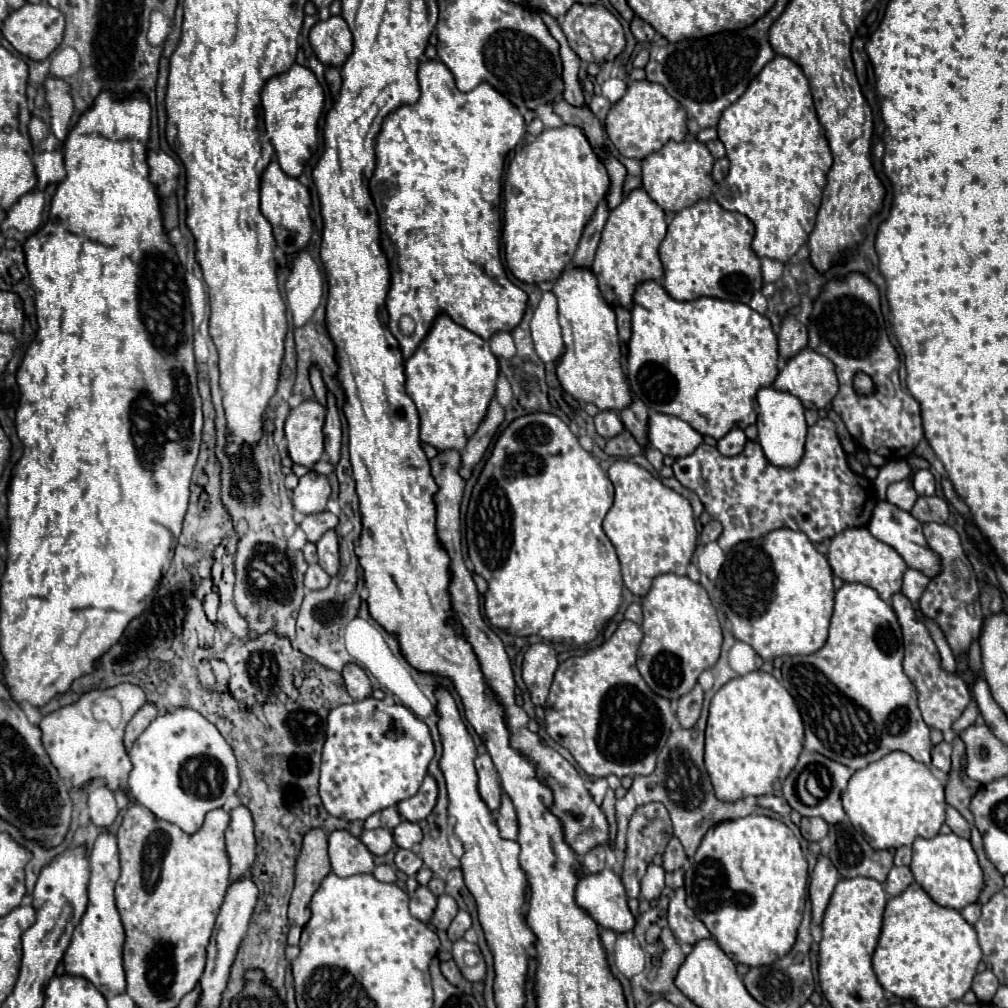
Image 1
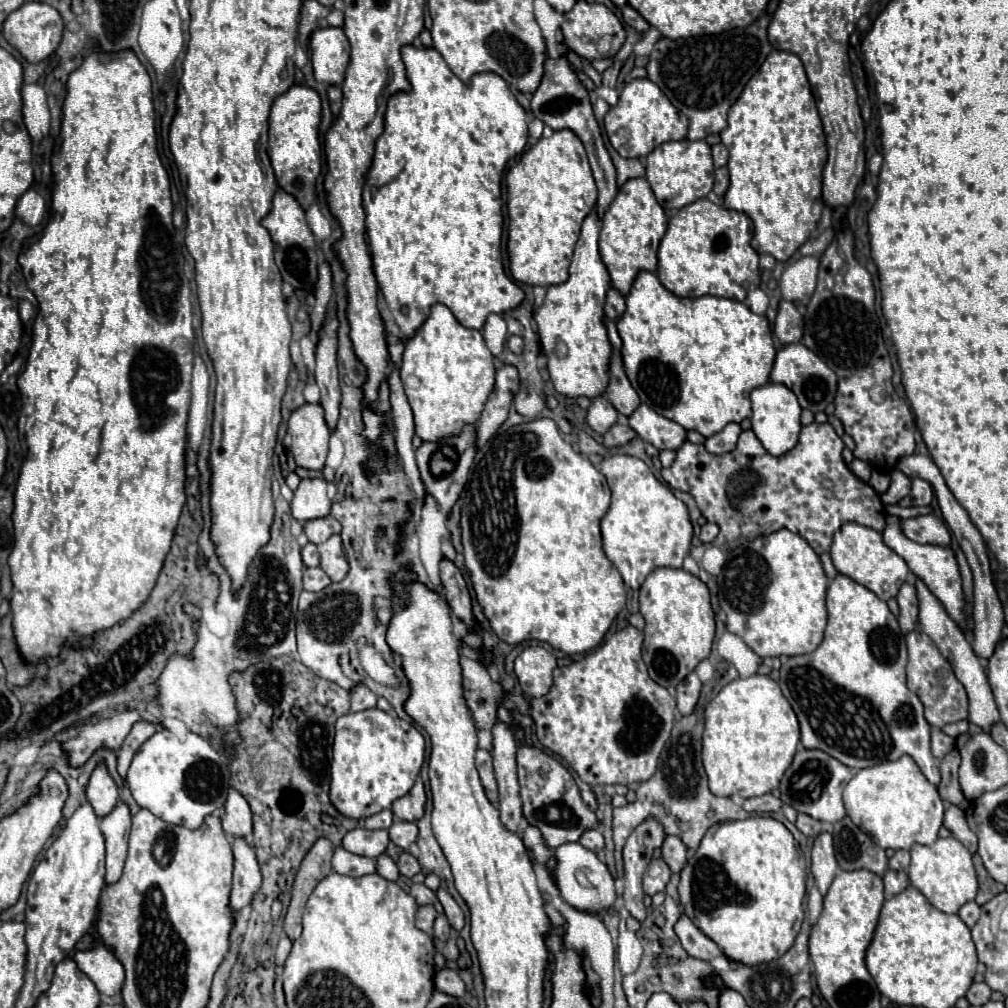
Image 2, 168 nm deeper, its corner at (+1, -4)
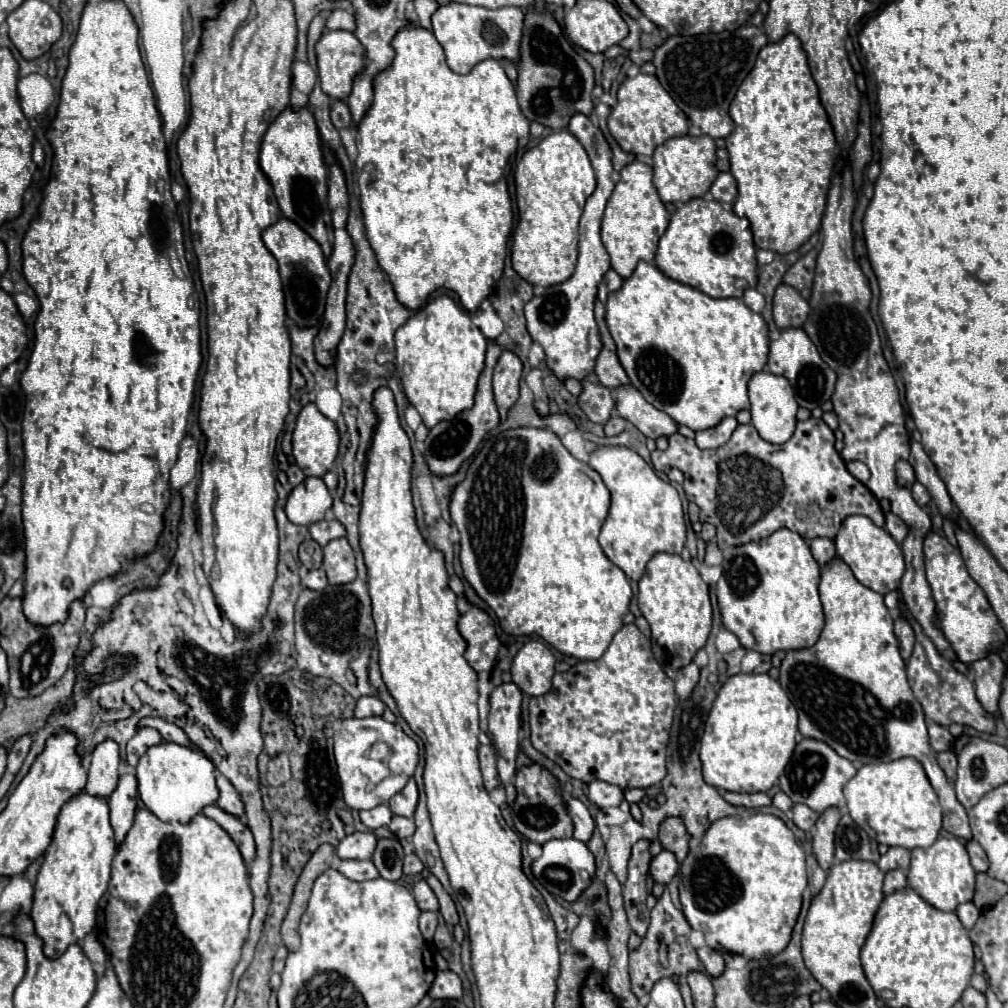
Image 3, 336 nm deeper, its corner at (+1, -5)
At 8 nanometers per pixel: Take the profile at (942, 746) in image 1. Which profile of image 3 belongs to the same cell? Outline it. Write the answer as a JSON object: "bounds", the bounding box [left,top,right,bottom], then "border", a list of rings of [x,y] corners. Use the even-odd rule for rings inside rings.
{"bounds":[927,724,953,752],"border":[[[929,724],[927,726],[929,730],[929,742],[931,742],[931,748],[935,752],[943,752],[943,750],[951,750],[953,746],[953,736],[947,728],[943,728],[941,724]]]}

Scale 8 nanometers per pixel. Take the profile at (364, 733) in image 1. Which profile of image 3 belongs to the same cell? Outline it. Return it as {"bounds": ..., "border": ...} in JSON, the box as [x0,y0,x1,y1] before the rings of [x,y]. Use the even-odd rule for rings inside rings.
{"bounds":[333,716,419,810],"border":[[[379,716],[363,720],[359,718],[343,720],[339,730],[334,733],[333,740],[343,798],[347,806],[353,810],[369,810],[387,802],[407,784],[419,762],[417,742],[409,738],[401,728]]]}

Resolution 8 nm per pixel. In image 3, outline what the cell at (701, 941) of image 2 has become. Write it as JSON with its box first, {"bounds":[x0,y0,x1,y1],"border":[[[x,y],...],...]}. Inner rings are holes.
{"bounds":[697,946,725,978],"border":[[[703,946],[697,952],[699,952],[699,958],[701,958],[701,962],[703,962],[703,966],[705,966],[705,970],[707,970],[709,976],[715,978],[715,976],[723,974],[725,962],[723,962],[723,958],[717,952],[713,952],[709,946]]]}

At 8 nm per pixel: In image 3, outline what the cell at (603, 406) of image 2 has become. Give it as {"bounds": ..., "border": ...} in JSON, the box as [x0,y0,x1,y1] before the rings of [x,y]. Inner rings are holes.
{"bounds":[579,378,615,422],"border":[[[591,378],[581,380],[581,394],[579,394],[579,408],[587,414],[591,422],[607,422],[611,418],[611,412],[615,408],[615,400],[609,388],[601,386],[599,382],[593,382]]]}

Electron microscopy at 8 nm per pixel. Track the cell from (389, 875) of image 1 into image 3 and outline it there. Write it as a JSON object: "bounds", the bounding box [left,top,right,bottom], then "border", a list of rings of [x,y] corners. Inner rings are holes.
{"bounds":[371,838,403,880],"border":[[[379,838],[371,860],[377,866],[381,878],[385,878],[385,880],[399,880],[401,878],[403,848],[397,838]]]}

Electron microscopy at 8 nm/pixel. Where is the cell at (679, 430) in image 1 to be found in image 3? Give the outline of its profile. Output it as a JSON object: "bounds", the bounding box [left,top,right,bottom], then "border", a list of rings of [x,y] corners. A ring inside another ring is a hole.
{"bounds":[615,384,677,440],"border":[[[625,384],[615,388],[615,400],[617,414],[637,426],[647,438],[657,440],[659,436],[671,436],[677,432],[675,420],[649,404],[635,386]]]}

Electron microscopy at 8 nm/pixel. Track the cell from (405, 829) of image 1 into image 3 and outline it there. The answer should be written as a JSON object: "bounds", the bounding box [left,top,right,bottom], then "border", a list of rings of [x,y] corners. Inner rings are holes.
{"bounds":[389,816,415,840],"border":[[[393,816],[393,822],[389,824],[389,830],[401,840],[401,838],[413,836],[415,822],[411,818],[405,818],[405,816]]]}

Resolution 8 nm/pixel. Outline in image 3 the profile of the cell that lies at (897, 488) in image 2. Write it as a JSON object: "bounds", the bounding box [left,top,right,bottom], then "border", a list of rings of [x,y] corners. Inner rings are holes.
{"bounds":[897,460,915,488],"border":[[[899,460],[897,462],[897,482],[901,486],[907,486],[907,488],[911,484],[915,484],[915,470],[913,470],[913,466],[907,460]]]}

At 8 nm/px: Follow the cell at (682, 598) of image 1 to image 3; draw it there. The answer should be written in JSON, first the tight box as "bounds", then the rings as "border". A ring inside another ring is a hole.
{"bounds":[637,552,711,670],"border":[[[657,552],[638,583],[637,601],[641,614],[651,626],[651,646],[659,664],[677,670],[689,664],[699,648],[705,646],[711,632],[709,588],[697,566],[677,554]]]}

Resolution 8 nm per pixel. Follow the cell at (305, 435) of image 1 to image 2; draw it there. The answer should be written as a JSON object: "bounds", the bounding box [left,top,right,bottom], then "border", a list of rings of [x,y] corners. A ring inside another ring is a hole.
{"bounds":[287,403,331,469],"border":[[[307,403],[295,409],[289,417],[287,433],[291,435],[289,451],[297,467],[323,469],[331,435],[323,419],[323,407]]]}

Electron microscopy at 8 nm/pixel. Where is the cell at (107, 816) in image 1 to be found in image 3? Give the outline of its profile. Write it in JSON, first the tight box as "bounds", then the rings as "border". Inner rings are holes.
{"bounds":[85,740,119,796],"border":[[[103,740],[95,746],[89,764],[89,780],[85,790],[93,796],[111,796],[119,780],[119,744]]]}

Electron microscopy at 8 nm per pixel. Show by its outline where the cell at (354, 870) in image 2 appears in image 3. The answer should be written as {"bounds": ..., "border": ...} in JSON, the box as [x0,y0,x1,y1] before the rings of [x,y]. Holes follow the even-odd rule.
{"bounds":[339,860,379,882],"border":[[[341,860],[339,872],[343,872],[349,880],[355,880],[355,882],[379,878],[379,872],[371,860]]]}

